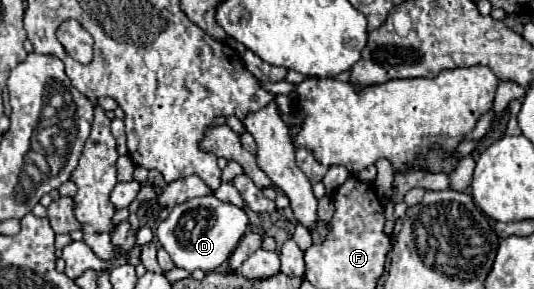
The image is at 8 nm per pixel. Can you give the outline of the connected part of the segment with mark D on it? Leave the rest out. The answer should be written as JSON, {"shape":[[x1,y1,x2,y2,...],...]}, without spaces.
{"shape":[[213,194,191,198,183,204,175,204,169,208,169,216,157,224,157,240,169,252,177,268,185,268,189,272,201,268,205,272,217,270,223,262,233,254,239,238,247,232,249,218,243,208,221,202]]}

